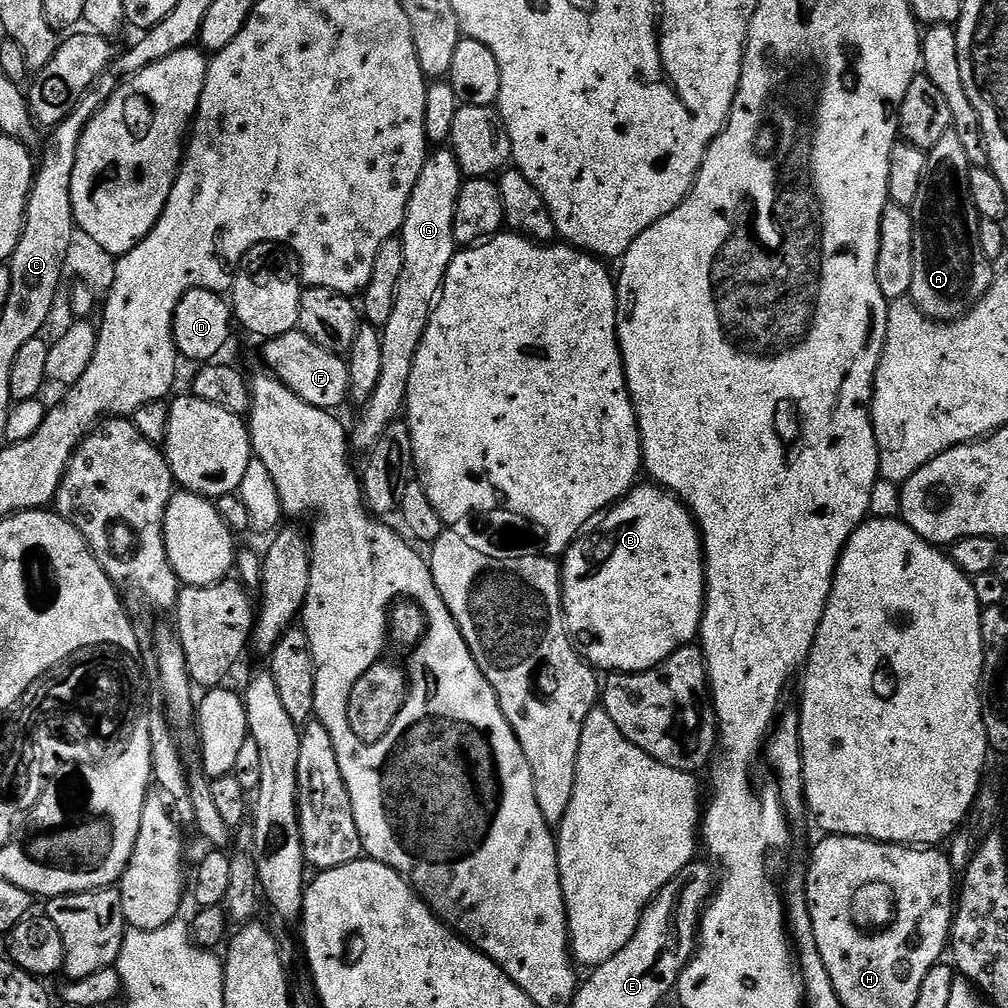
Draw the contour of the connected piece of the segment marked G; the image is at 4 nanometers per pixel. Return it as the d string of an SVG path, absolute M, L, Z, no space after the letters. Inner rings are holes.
M436 150L428 157L422 166L422 174L418 174L418 182L410 194L408 213L404 219L404 227L399 233L402 251L406 254L406 262L402 262L402 278L398 282L398 294L394 302L394 310L390 314L390 322L381 331L382 338L382 374L378 377L378 386L374 394L359 409L360 417L356 425L350 428L350 444L353 449L364 448L371 450L386 434L389 426L401 419L408 403L408 387L410 386L410 370L414 370L414 358L418 354L418 346L426 334L426 326L432 317L432 310L440 298L440 291L444 288L444 279L448 273L450 262L458 251L454 238L454 210L458 202L458 194L462 183L462 173L458 166L458 158L450 150Z

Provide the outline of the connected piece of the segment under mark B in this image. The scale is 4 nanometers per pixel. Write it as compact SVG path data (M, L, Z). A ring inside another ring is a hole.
M637 483L631 492L627 492L624 497L607 509L599 517L595 527L581 532L562 557L564 621L568 627L568 635L571 636L572 642L576 645L580 655L593 668L597 670L605 668L605 673L608 674L645 672L651 668L656 668L663 660L670 658L670 654L674 654L680 648L685 648L687 644L693 643L699 637L700 623L704 617L704 541L700 539L700 529L696 527L696 520L688 511L687 504L680 497L673 496L667 488L659 487L655 483L644 483Z

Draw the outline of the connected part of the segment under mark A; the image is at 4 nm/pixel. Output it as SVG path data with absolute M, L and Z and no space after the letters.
M951 130L946 134L942 134L942 138L938 138L938 142L934 142L934 146L927 149L927 153L926 174L922 174L922 186L918 186L918 198L914 198L910 209L912 221L914 222L914 282L912 283L910 299L915 304L916 309L922 315L928 317L929 320L951 322L967 314L988 293L994 279L994 271L992 272L994 264L993 261L986 258L986 254L982 254L982 246L980 245L981 218L978 210L974 206L974 198L970 198L970 174L972 173L973 167L966 158L966 149L962 147L962 142L959 140L958 134Z

